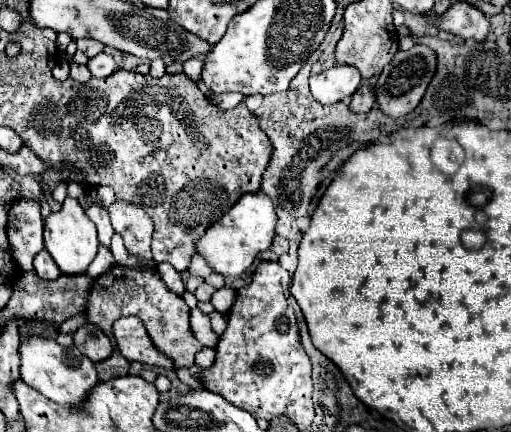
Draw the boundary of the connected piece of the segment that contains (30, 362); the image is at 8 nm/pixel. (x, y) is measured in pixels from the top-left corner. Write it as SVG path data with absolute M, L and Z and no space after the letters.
M32 336L32 338L24 340L20 344L20 360L22 360L20 378L28 386L32 386L34 390L38 390L40 394L44 394L52 402L56 402L68 410L80 408L86 402L90 390L98 384L94 364L76 346L64 348L44 336Z

